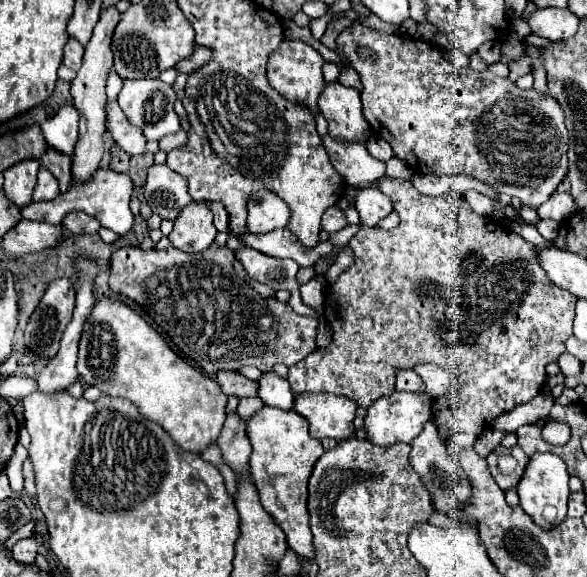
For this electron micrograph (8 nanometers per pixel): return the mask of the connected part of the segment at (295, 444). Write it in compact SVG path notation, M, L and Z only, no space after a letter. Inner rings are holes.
M262 406L250 420L246 420L246 434L252 444L250 472L260 492L262 506L286 532L288 546L304 560L314 560L306 498L312 468L324 454L322 444L308 434L308 422L300 414L296 414L294 410L280 410L272 406Z

